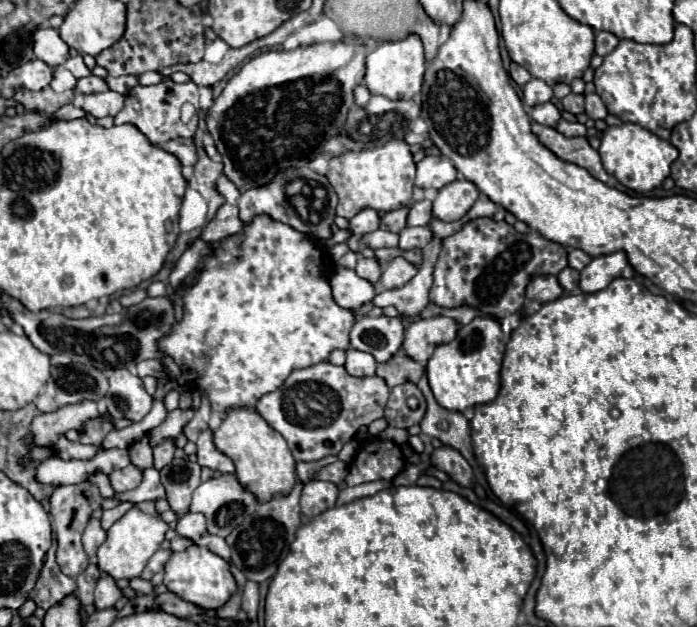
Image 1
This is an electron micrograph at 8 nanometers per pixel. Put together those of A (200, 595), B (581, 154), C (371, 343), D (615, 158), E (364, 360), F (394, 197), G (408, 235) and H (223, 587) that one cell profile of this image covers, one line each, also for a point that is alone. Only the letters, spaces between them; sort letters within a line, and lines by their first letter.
A H
B
C
D
E
F
G

